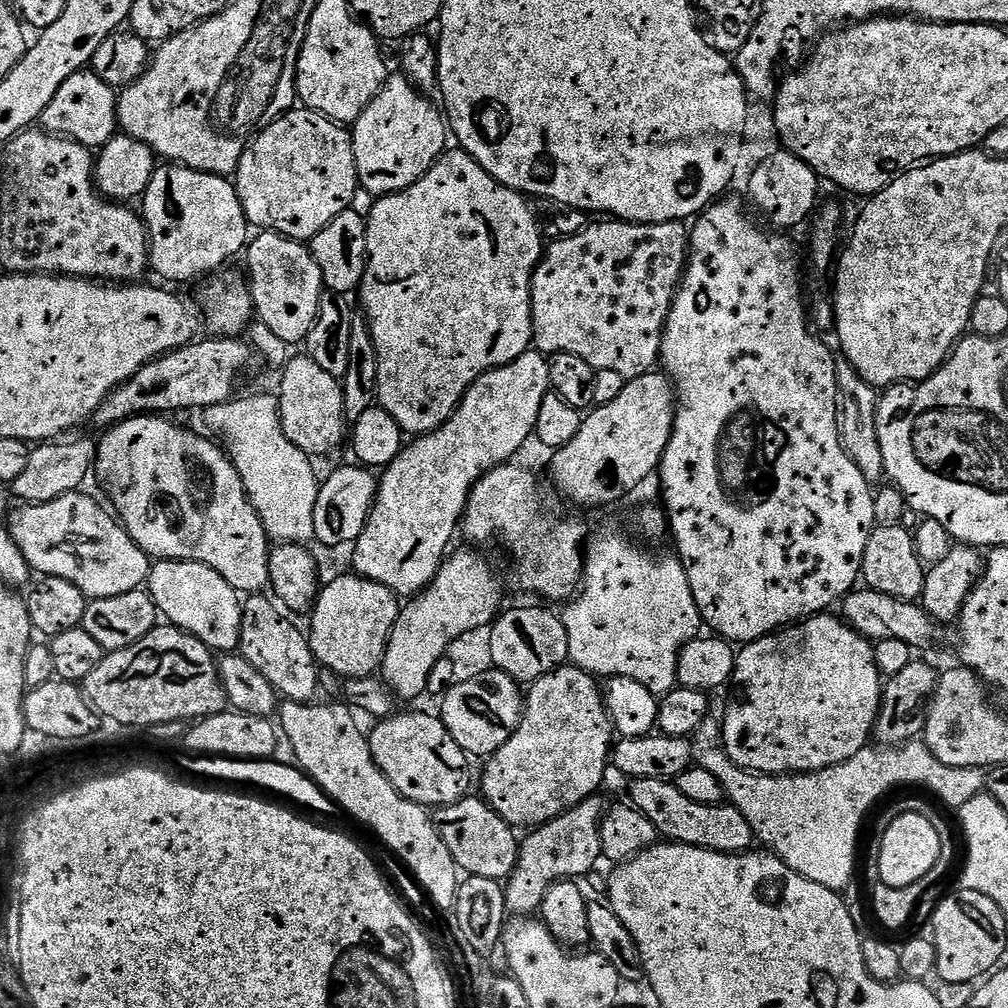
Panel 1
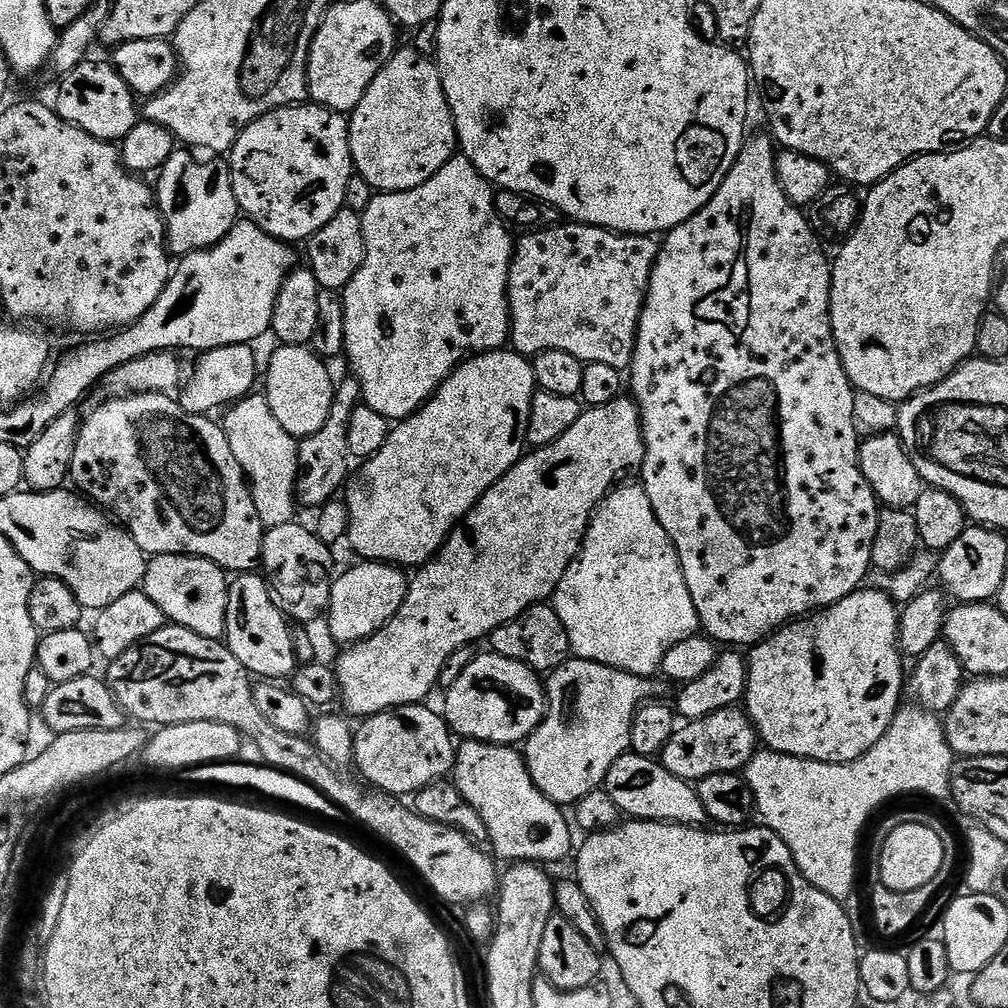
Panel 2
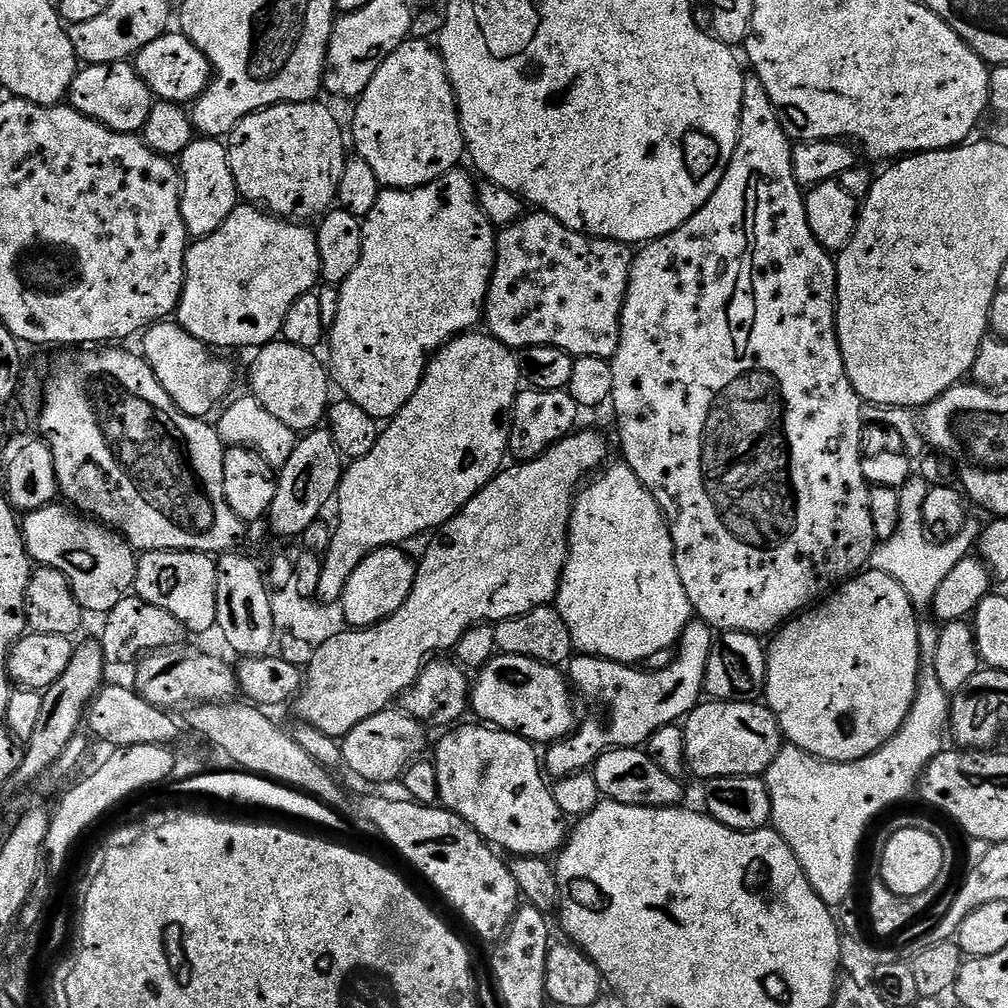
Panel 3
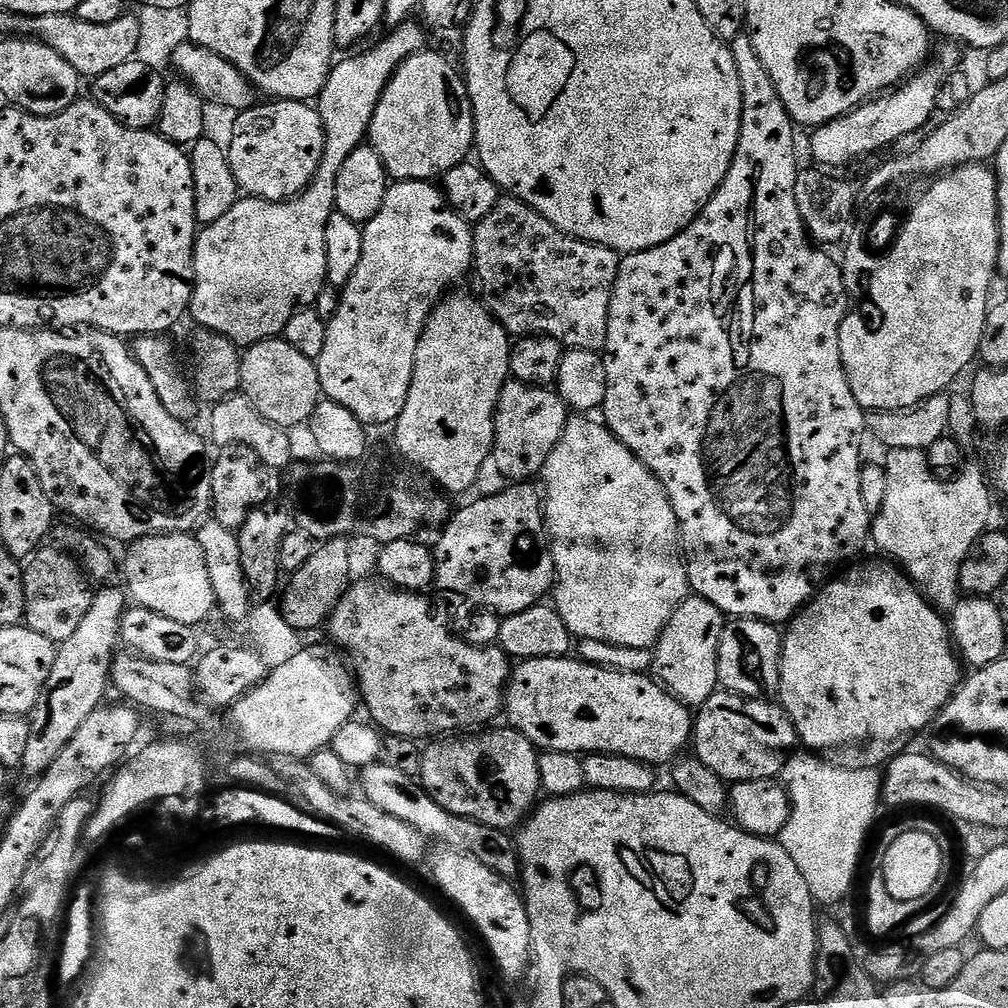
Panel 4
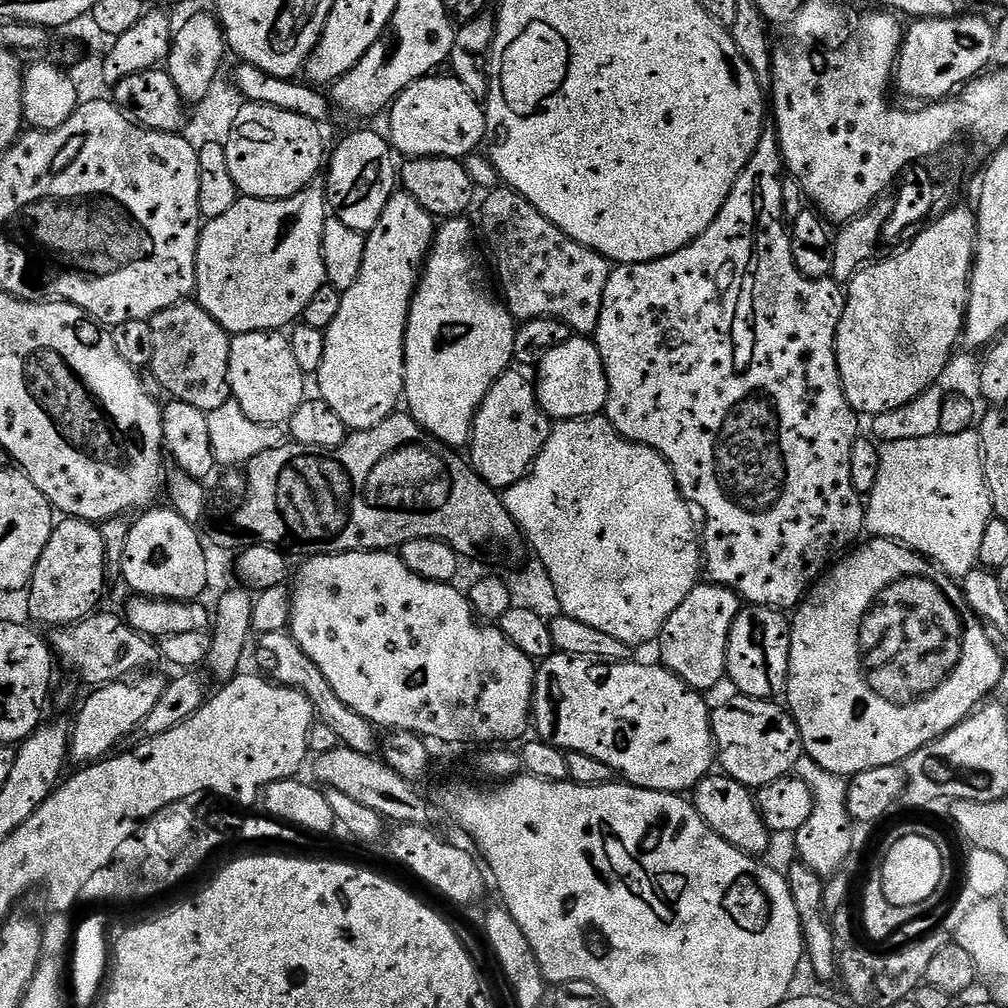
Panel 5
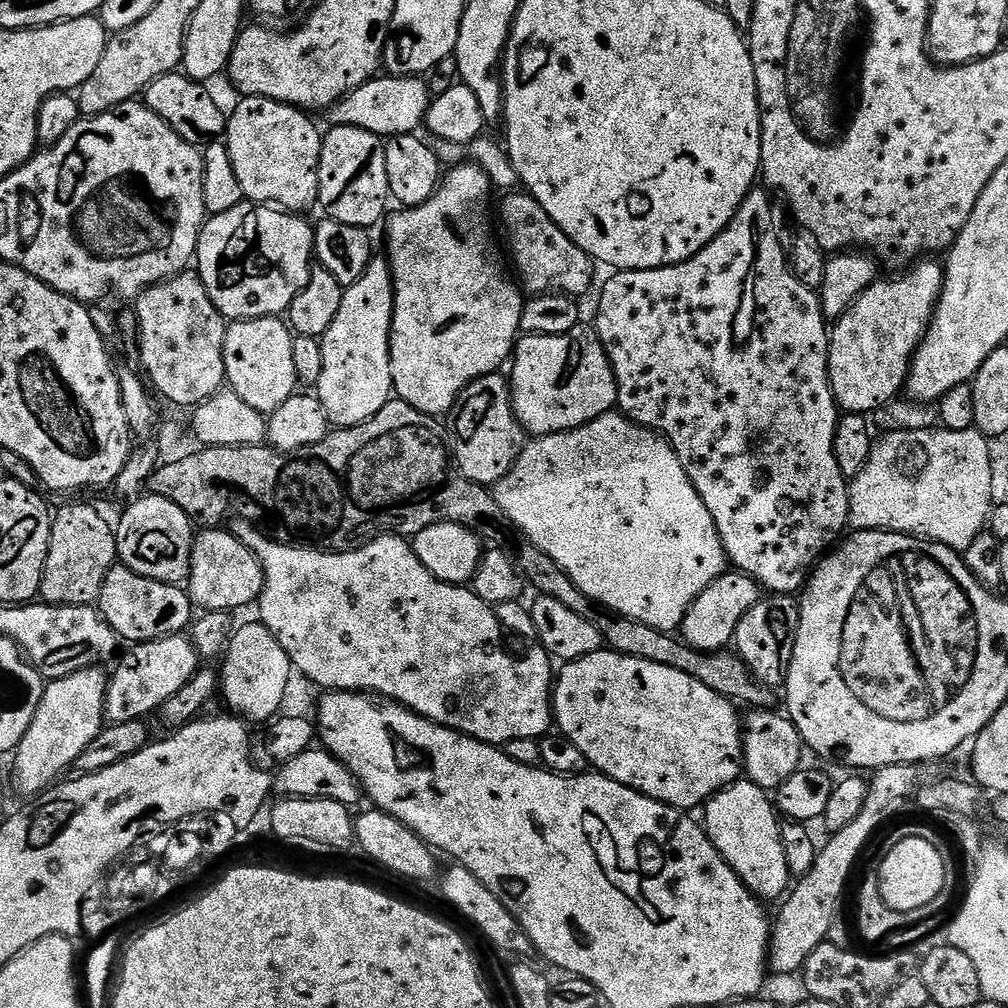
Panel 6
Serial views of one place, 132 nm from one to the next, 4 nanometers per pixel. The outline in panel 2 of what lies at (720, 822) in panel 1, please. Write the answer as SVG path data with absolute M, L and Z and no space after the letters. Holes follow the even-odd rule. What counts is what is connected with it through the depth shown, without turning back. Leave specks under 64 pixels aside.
M626 754L610 766L603 790L610 794L614 806L625 817L633 820L662 820L673 824L685 824L688 828L709 823L702 798L698 798L695 787L689 781L670 774L659 759L650 756Z

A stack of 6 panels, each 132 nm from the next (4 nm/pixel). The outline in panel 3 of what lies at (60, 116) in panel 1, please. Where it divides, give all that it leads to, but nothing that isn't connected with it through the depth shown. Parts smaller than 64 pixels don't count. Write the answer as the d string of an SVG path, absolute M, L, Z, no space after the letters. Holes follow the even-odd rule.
M127 60L81 67L72 80L66 100L74 110L92 120L97 120L111 132L129 134L143 133L146 118L150 118L150 110L154 103L153 94L146 86L146 82L142 82L135 67Z

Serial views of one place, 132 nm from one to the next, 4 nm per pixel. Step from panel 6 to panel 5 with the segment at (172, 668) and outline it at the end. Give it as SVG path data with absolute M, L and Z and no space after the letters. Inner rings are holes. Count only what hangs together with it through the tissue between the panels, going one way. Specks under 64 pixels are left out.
M152 670L137 674L127 680L115 680L112 684L101 684L84 700L84 705L80 708L80 713L76 716L76 721L70 724L70 756L73 761L77 760L77 765L84 766L89 762L103 760L113 751L112 748L119 740L127 738L131 732L135 733L139 729L140 723L154 710L158 698L162 698L166 687L165 677L155 676L157 673Z

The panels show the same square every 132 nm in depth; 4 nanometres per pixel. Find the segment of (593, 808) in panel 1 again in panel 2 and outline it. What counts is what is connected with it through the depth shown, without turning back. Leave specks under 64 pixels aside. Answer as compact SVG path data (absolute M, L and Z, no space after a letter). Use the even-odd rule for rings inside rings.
M513 863L506 869L499 877L496 891L498 906L494 932L487 945L484 980L486 984L496 980L496 984L514 984L514 988L533 988L538 976L542 937L555 911L555 883L537 863Z

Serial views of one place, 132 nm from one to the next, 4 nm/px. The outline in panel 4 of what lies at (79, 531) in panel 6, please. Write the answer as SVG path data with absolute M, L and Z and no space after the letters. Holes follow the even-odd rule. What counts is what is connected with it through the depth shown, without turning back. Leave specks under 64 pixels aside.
M48 547L37 548L22 568L24 574L23 623L30 630L34 630L34 634L42 634L42 638L50 638L53 644L59 646L73 637L74 630L81 625L82 618L90 609L94 588L88 573L75 555L59 547L58 549Z

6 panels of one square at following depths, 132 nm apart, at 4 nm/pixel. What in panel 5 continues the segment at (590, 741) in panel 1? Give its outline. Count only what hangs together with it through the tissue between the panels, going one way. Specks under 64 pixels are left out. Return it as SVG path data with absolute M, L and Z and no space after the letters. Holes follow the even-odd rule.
M711 582L697 583L682 606L666 618L658 637L660 644L659 663L672 672L682 682L686 682L695 692L708 694L726 676L728 666L728 639L742 607L740 595L721 584Z

